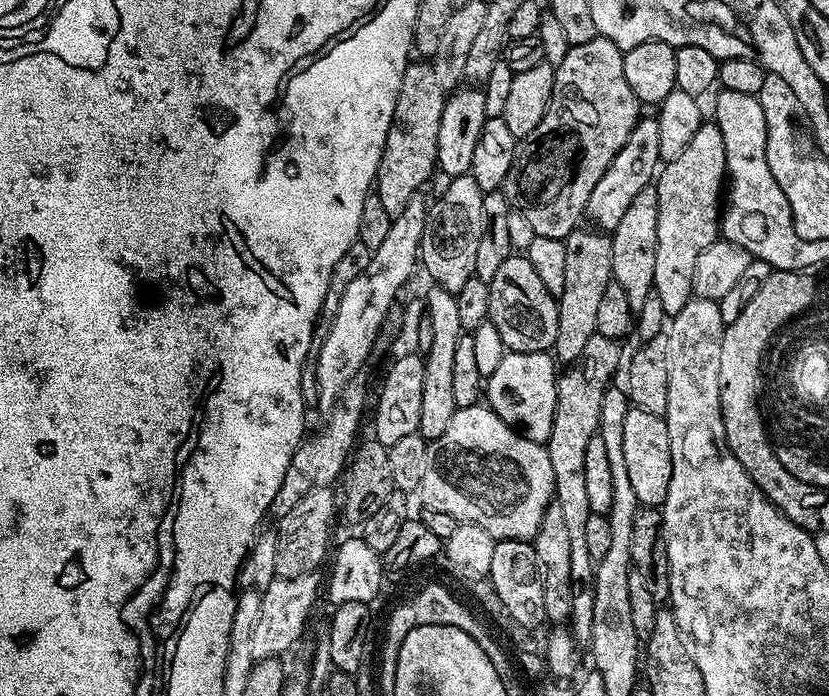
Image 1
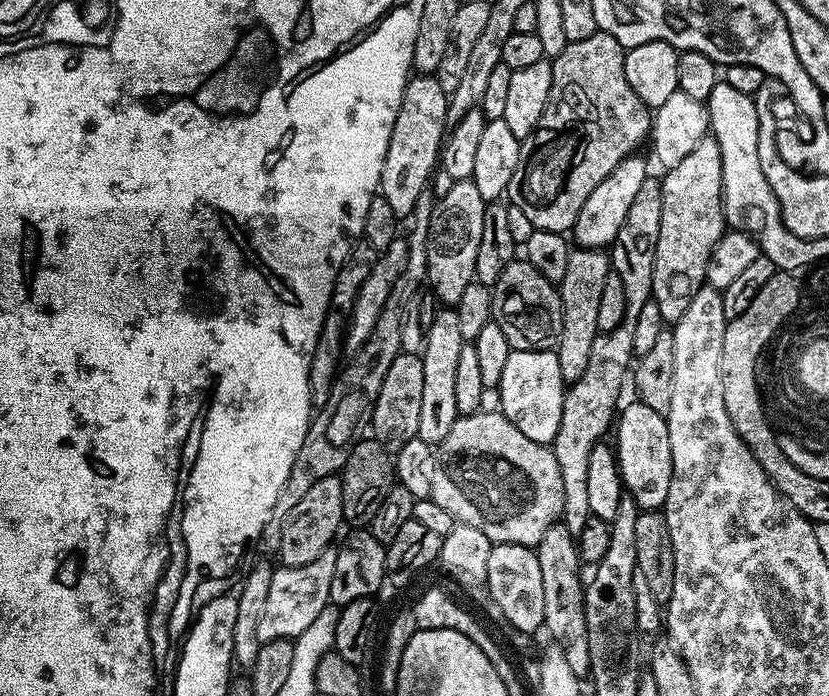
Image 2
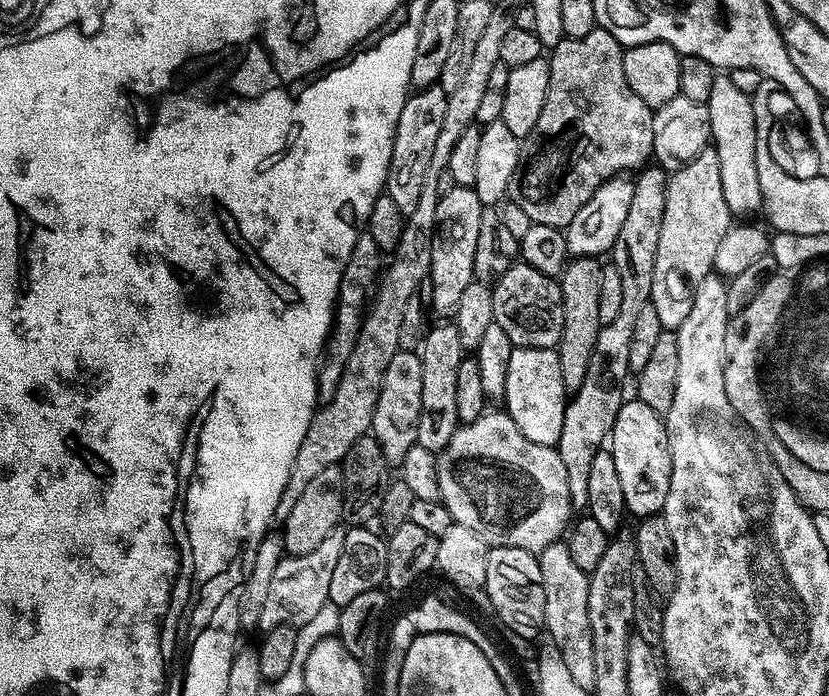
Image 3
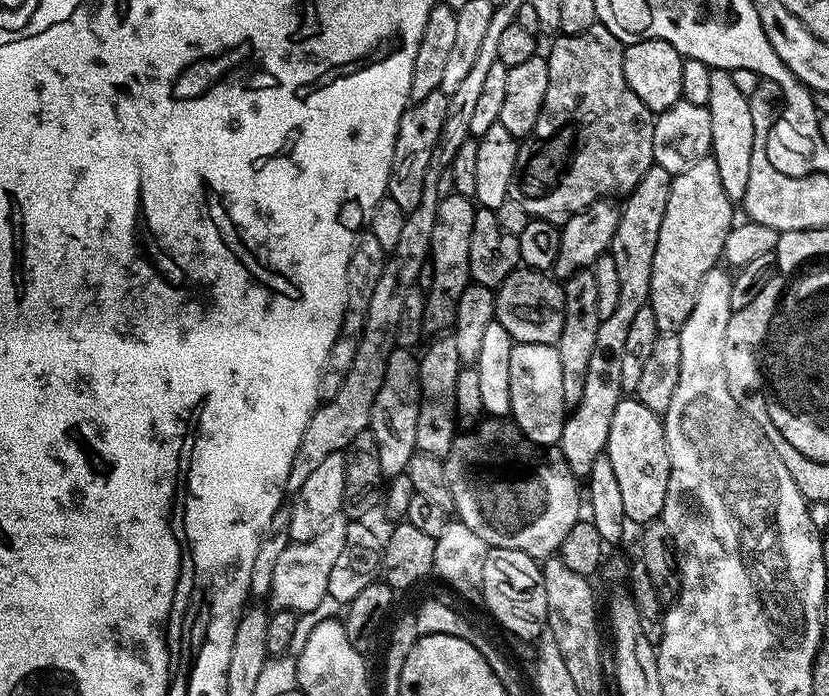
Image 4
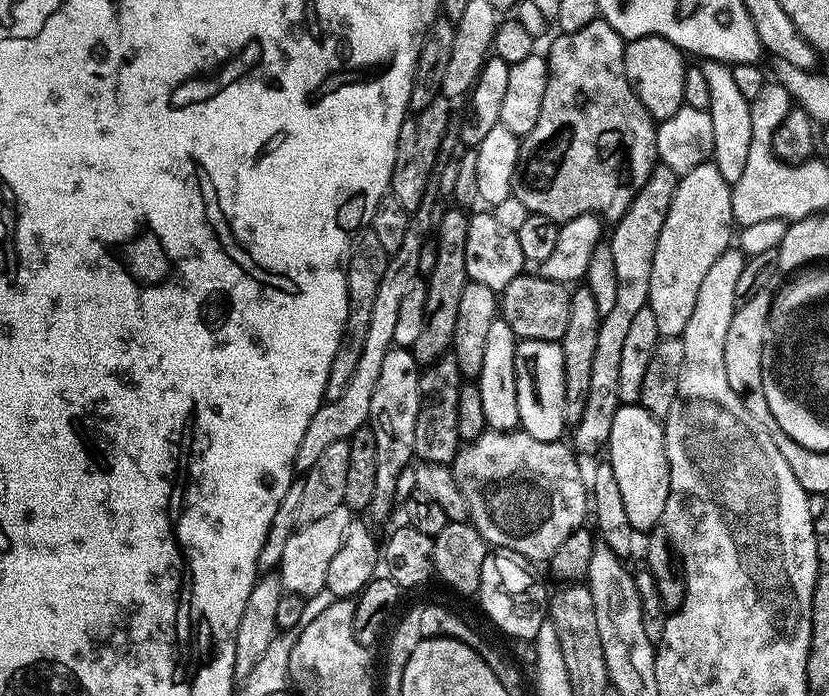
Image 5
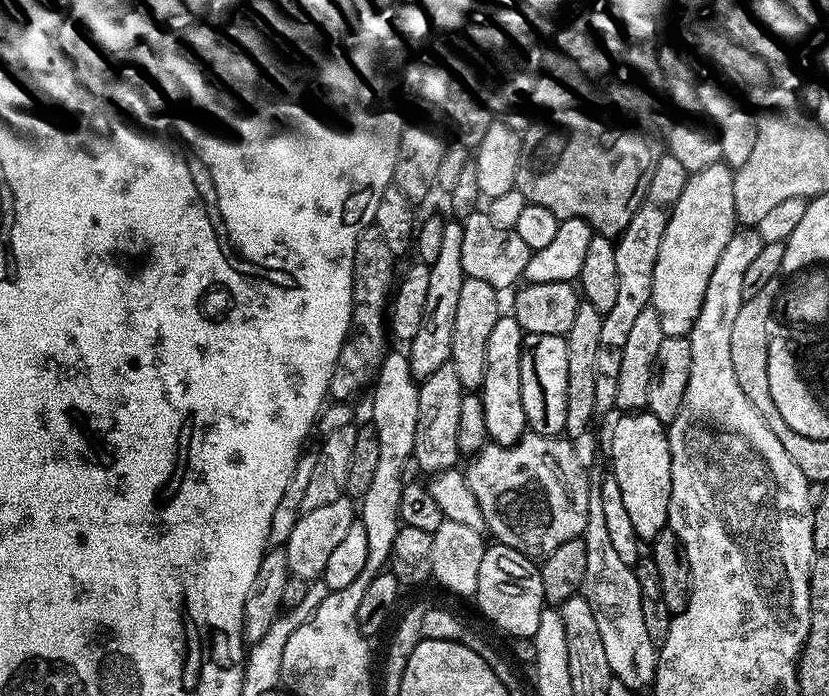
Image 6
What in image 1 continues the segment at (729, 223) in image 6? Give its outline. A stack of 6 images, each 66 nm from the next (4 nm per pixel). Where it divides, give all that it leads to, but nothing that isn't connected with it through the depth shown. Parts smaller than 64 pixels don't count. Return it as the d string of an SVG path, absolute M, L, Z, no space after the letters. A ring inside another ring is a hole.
M702 122L690 138L690 146L678 154L678 158L667 161L659 169L654 183L658 194L658 250L654 258L654 293L662 302L662 310L667 314L674 314L686 306L686 302L693 299L692 283L694 282L694 266L698 263L698 254L706 250L718 238L718 229L722 219L722 188L720 183L725 183L726 146L722 142L722 130L714 122Z

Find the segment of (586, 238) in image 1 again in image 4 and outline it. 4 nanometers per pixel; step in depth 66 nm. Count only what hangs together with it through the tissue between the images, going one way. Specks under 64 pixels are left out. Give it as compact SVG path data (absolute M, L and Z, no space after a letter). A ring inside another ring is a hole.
M581 270L567 277L562 284L564 290L564 321L562 334L554 347L562 361L562 398L565 409L571 410L582 402L582 389L586 386L586 369L590 366L590 353L598 338L598 326L602 319L598 310L598 281L590 270Z

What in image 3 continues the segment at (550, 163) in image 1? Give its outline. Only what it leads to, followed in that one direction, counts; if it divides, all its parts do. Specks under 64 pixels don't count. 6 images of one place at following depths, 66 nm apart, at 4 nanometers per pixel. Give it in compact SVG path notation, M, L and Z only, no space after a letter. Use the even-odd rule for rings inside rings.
M599 26L594 30L590 30L590 34L586 34L582 38L562 39L558 42L556 48L551 49L550 59L548 60L548 65L550 66L550 90L546 94L546 106L542 106L542 114L538 114L538 126L534 126L534 130L529 136L523 137L520 145L518 166L514 170L514 178L512 179L510 189L511 203L522 206L522 210L526 210L526 214L532 219L533 224L545 224L546 226L554 226L561 230L567 228L569 222L574 218L576 211L590 199L594 194L594 190L598 190L600 186L605 184L608 180L611 180L613 176L628 174L633 170L639 170L653 159L653 109L648 108L646 102L642 102L642 98L638 98L638 94L634 94L634 90L630 90L630 82L626 82L624 54L625 49L616 41L614 34L610 34L606 29Z

